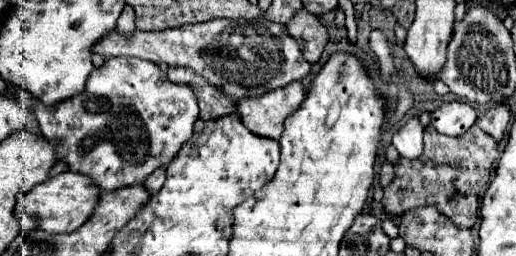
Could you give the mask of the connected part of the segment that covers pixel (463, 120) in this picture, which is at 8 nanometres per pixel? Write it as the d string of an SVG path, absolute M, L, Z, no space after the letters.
M451 101L433 111L433 127L443 135L463 135L477 121L475 109L465 101Z

